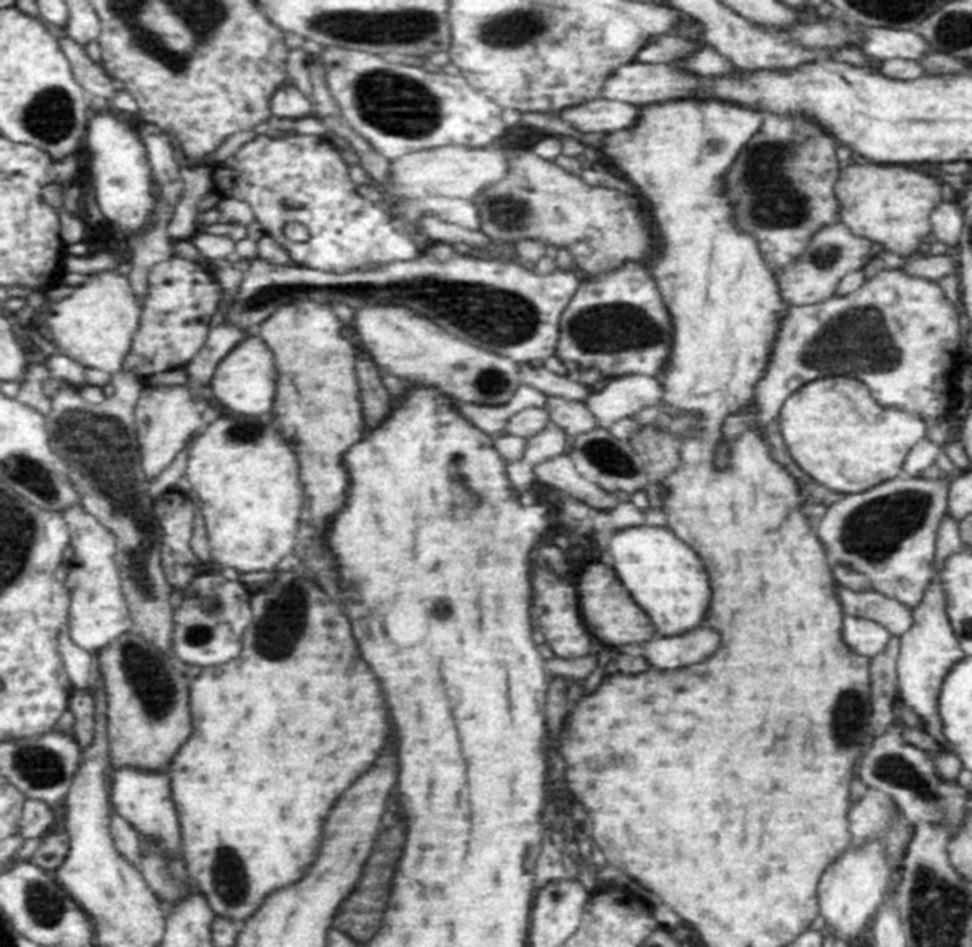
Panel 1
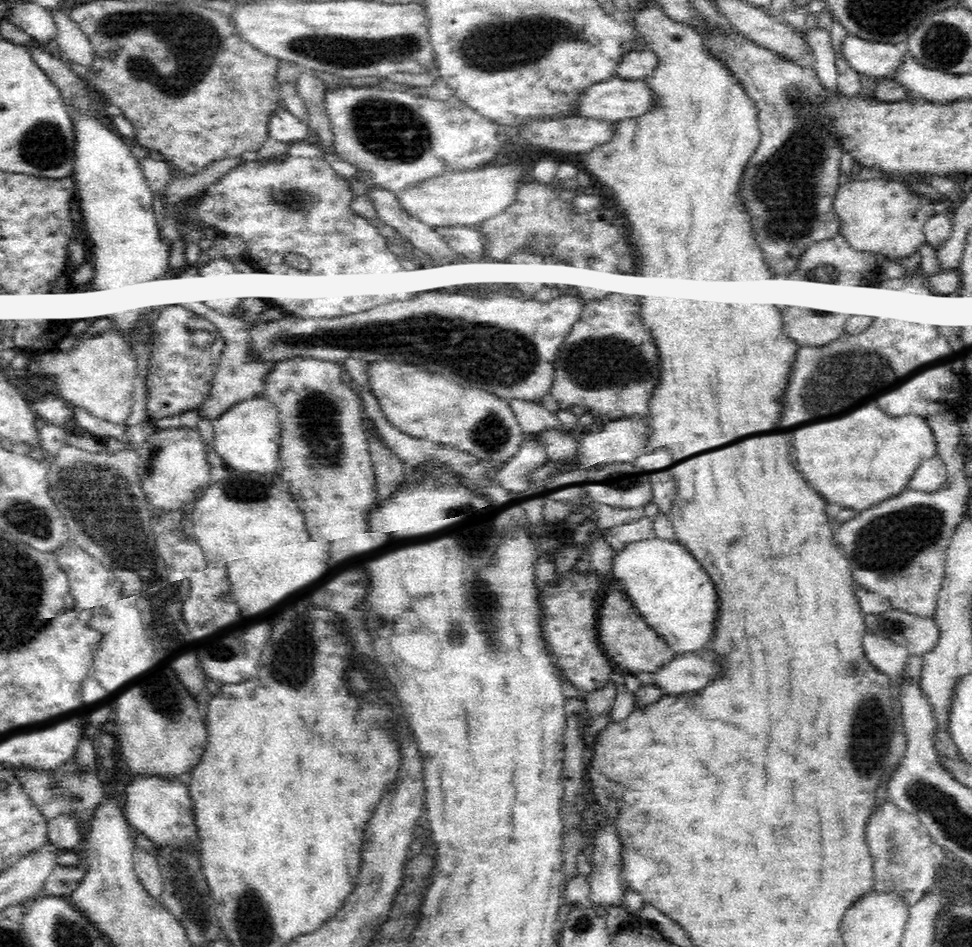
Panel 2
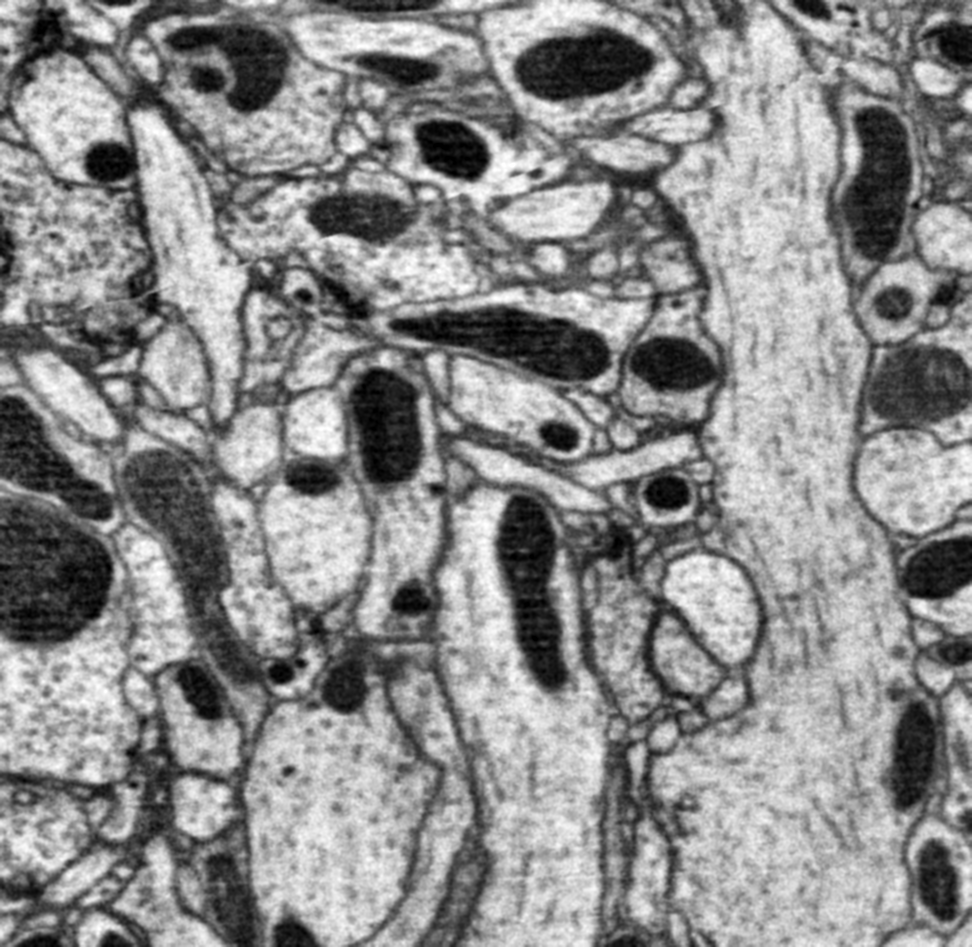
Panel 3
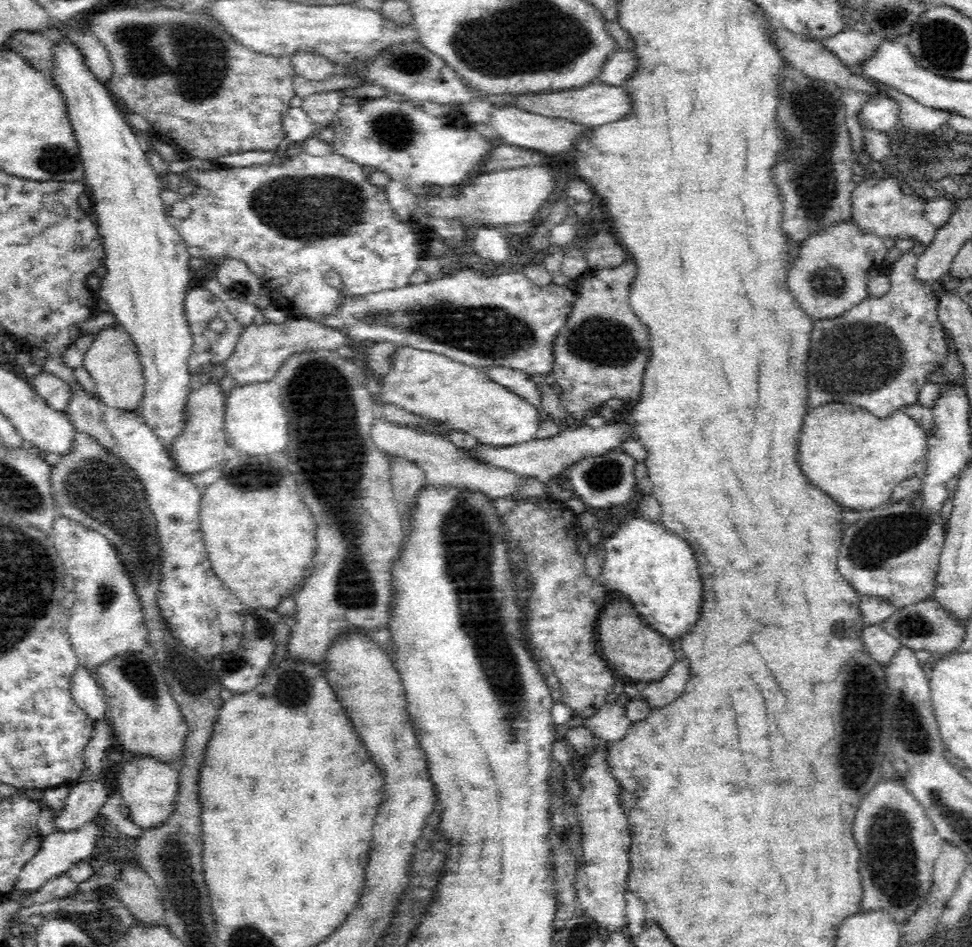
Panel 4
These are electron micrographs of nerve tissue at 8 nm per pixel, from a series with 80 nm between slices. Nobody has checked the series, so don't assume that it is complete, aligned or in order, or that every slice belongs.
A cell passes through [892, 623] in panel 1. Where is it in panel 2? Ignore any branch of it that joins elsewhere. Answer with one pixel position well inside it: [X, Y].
[918, 635]

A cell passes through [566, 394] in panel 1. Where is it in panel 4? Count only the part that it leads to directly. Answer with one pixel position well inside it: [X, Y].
[518, 381]

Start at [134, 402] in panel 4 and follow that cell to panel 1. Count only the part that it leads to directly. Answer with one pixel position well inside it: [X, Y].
[95, 324]

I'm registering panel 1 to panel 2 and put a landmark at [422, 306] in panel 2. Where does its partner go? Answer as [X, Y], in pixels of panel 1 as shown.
[425, 262]

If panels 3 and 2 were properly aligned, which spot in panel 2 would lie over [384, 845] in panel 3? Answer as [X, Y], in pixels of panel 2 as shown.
[342, 836]

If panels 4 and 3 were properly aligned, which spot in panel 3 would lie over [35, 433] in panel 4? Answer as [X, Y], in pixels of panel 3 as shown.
[97, 433]

